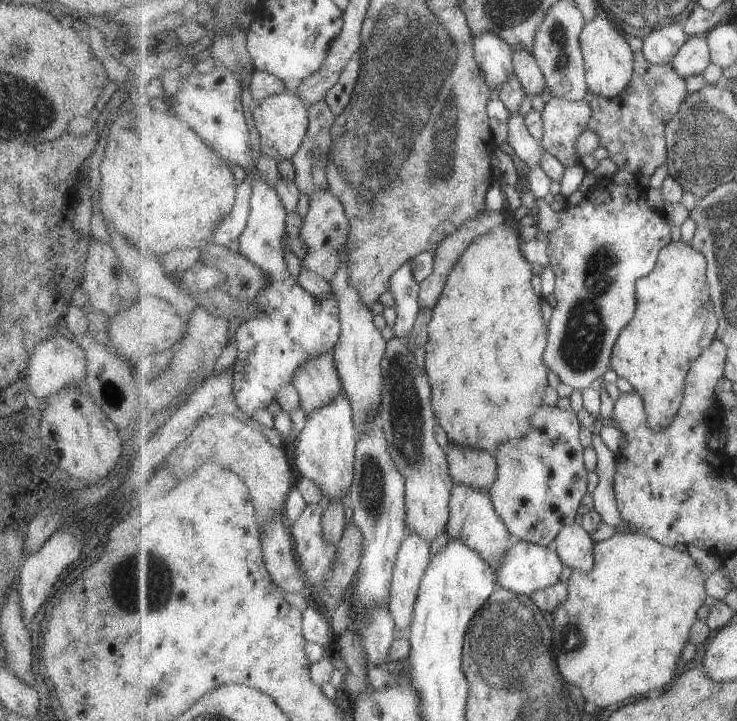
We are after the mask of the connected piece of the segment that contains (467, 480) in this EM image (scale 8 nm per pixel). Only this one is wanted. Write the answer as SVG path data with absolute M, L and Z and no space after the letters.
M449 444L448 461L456 483L486 493L498 477L498 462L494 453Z

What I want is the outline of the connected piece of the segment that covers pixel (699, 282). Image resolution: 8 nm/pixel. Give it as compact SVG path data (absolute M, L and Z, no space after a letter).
M671 241L660 252L656 267L637 281L637 312L629 326L621 331L612 352L612 370L625 377L644 400L649 424L660 431L675 418L684 399L685 383L692 364L716 340L720 320L712 302L708 281L708 258L685 241Z

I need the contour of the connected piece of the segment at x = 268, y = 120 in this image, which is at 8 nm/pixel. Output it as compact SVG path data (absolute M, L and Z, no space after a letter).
M288 91L270 96L253 106L253 118L260 136L261 152L265 157L270 157L277 163L282 160L293 160L301 144L304 143L309 128L308 108L296 92Z

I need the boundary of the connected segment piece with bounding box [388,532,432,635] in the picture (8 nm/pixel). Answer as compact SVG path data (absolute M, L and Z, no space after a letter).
M408 532L397 555L392 578L392 598L388 609L393 615L398 634L412 626L421 581L432 562L431 543L417 533Z

